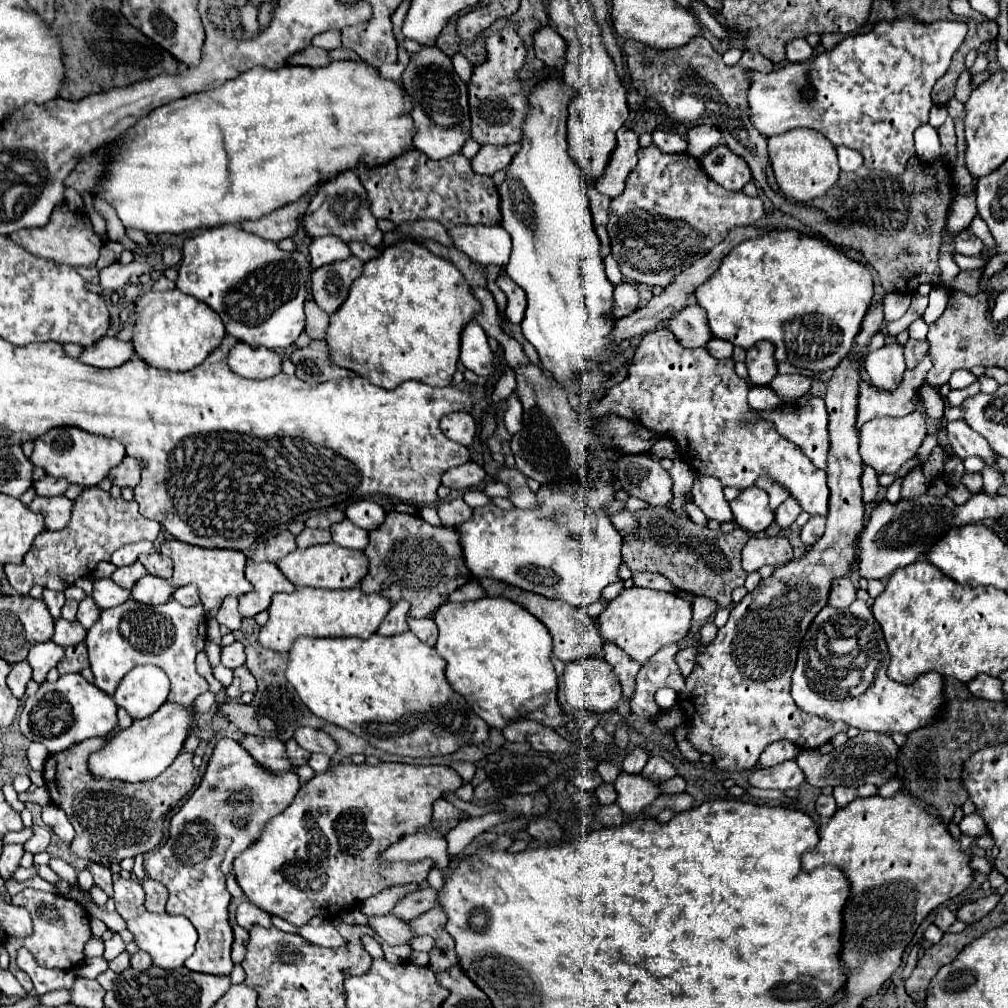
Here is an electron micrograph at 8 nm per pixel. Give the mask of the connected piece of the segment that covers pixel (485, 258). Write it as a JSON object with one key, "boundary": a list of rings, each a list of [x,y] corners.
{"boundary":[[[460,226],[450,232],[458,250],[480,264],[506,266],[512,252],[512,238],[502,226]]]}

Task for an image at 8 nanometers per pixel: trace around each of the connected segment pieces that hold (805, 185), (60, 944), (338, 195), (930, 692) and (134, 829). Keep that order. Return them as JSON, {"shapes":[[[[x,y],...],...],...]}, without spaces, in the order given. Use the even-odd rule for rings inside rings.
{"shapes":[[[[794,128],[780,136],[770,136],[768,154],[780,190],[796,200],[808,202],[812,198],[824,196],[838,182],[840,166],[836,160],[836,148],[820,132],[808,128]]],[[[24,888],[20,894],[16,894],[12,898],[12,904],[28,908],[28,912],[32,916],[32,922],[34,922],[34,932],[30,936],[24,936],[24,938],[6,936],[6,934],[2,936],[2,946],[10,954],[10,972],[18,978],[18,982],[22,984],[22,988],[26,992],[30,992],[34,986],[32,986],[30,976],[26,972],[22,972],[16,966],[16,962],[14,962],[16,960],[16,950],[20,946],[26,946],[36,956],[40,966],[46,966],[46,968],[72,970],[72,968],[76,968],[82,962],[82,958],[84,958],[84,944],[88,942],[92,932],[90,932],[90,926],[88,926],[88,922],[90,922],[88,914],[76,900],[60,896],[60,894],[48,894],[48,892],[42,892],[42,890]],[[62,964],[70,964],[70,966],[62,966]]],[[[342,172],[336,178],[324,182],[318,188],[316,196],[312,198],[302,222],[304,222],[304,230],[310,238],[332,234],[332,236],[342,238],[344,242],[358,240],[358,242],[366,242],[370,246],[378,246],[382,242],[382,232],[378,230],[376,218],[370,212],[366,190],[360,184],[358,176],[352,172]]],[[[801,652],[798,655],[792,674],[791,695],[800,710],[804,710],[808,714],[816,714],[824,720],[844,720],[846,724],[850,724],[858,730],[908,734],[916,728],[926,726],[928,722],[932,722],[932,718],[936,718],[936,710],[940,710],[940,694],[942,694],[940,682],[942,682],[942,676],[936,674],[936,672],[920,674],[918,680],[912,682],[912,684],[894,682],[886,674],[878,672],[874,682],[868,686],[868,690],[864,694],[860,694],[858,698],[846,696],[842,700],[834,700],[834,698],[826,698],[824,694],[816,692],[809,685],[809,680],[803,674],[806,672],[807,663],[806,652]]],[[[114,732],[104,738],[88,738],[64,752],[52,754],[44,764],[44,780],[50,792],[50,800],[66,812],[70,824],[76,830],[76,836],[70,844],[72,852],[78,858],[98,862],[102,866],[110,866],[112,862],[122,862],[128,856],[134,858],[154,850],[162,840],[162,816],[172,808],[172,804],[178,804],[192,790],[198,776],[198,770],[192,766],[194,754],[182,750],[178,758],[154,780],[124,784],[98,778],[88,770],[88,756],[106,746],[112,736]]]]}

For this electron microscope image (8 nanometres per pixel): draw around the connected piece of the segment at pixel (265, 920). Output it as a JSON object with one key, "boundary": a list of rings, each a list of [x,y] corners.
{"boundary":[[[242,902],[236,910],[236,922],[244,928],[244,930],[250,930],[252,926],[262,926],[262,928],[268,928],[272,926],[270,924],[270,914],[256,908],[252,902]]]}

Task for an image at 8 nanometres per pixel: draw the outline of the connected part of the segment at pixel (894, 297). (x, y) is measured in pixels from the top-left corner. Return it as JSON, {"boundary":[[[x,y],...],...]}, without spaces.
{"boundary":[[[888,292],[884,298],[882,298],[882,304],[884,304],[884,320],[890,322],[890,320],[898,320],[900,316],[904,316],[904,312],[908,310],[910,306],[910,296],[904,294],[904,292]]]}

